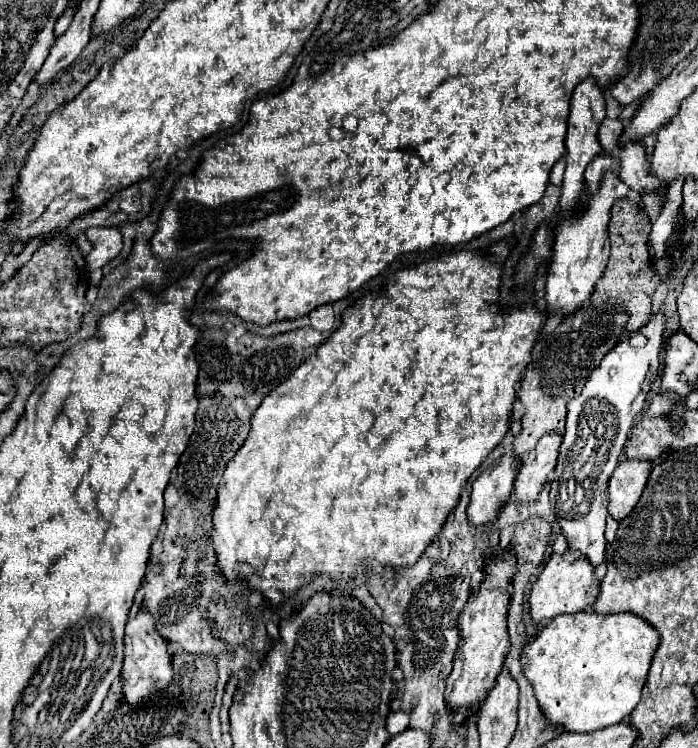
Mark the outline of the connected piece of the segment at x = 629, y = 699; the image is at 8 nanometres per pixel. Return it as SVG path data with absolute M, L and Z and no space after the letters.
M576 612L576 614L564 614L552 618L538 636L522 648L520 664L522 672L528 678L534 696L540 704L540 710L550 726L556 726L560 730L570 732L594 732L612 724L622 722L628 718L628 714L638 706L640 692L646 682L646 674L652 662L652 656L658 648L658 632L644 624L640 616L634 614L588 614L588 612Z

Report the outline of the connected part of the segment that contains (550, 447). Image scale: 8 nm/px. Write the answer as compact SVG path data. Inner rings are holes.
M552 432L550 436L542 436L536 448L528 452L526 460L522 460L522 466L514 480L514 498L520 504L530 504L538 498L548 474L556 466L560 442L562 438L556 432Z

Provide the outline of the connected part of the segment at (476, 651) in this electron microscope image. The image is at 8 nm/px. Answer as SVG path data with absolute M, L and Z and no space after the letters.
M510 552L494 554L490 566L486 570L486 578L478 590L472 594L466 608L460 614L460 642L454 654L454 668L446 678L446 704L450 714L458 714L460 708L466 708L468 714L476 714L482 700L490 694L496 684L496 678L502 670L504 656L508 654L510 640L508 640L508 626L506 626L506 604L510 602L508 584L510 576L514 576L514 556Z

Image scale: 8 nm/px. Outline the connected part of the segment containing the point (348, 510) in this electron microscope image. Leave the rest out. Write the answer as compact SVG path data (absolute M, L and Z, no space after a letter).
M500 242L492 246L492 256L484 258L476 252L452 252L442 258L422 262L418 266L404 268L394 274L382 294L368 294L360 298L352 308L344 312L342 326L318 346L316 354L302 362L286 382L274 388L256 412L250 416L250 432L242 448L226 464L222 474L216 504L212 508L212 532L210 540L216 552L216 566L222 572L226 584L244 584L248 590L262 594L268 606L280 606L290 600L298 590L312 582L314 574L328 574L332 580L346 576L354 578L358 572L372 572L378 568L410 568L418 562L426 546L444 526L448 514L456 508L460 494L472 476L472 472L484 462L484 458L500 444L508 432L512 402L516 398L516 382L522 368L530 362L530 350L542 328L544 314L538 312L532 302L510 312L498 308L498 286L502 274L502 262L510 254L510 244Z

